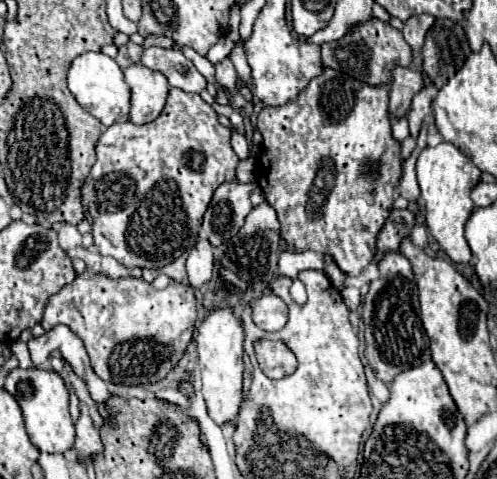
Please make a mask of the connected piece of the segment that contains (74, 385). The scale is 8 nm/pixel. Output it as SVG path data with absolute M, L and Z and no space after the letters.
M63 361L61 375L63 373L65 373L67 381L71 383L71 389L79 397L79 409L81 409L81 415L79 415L79 419L75 423L75 427L77 427L75 449L79 451L79 455L89 455L93 459L103 449L103 443L99 439L99 429L103 425L103 417L99 415L97 403L93 403L85 381L81 377L77 377L73 373L73 369L69 367L69 363L65 363L65 361Z

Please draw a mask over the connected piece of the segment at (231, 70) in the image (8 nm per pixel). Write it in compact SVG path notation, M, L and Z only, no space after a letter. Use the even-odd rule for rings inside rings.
M225 57L223 61L219 61L219 63L215 65L215 77L217 77L217 81L219 81L227 91L237 89L237 85L239 85L239 75L237 75L237 71L235 71L235 67L233 67L233 63L231 63L229 57Z

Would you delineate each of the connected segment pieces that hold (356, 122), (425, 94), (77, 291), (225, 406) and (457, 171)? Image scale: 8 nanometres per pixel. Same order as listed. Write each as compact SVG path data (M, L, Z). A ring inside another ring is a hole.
M323 69L323 73L315 79L309 81L309 85L299 93L297 99L279 105L279 107L265 107L259 117L257 117L257 129L263 135L263 151L267 155L267 165L265 167L265 179L259 179L257 183L261 185L267 203L277 211L279 215L279 223L281 223L281 237L289 243L289 247L293 247L295 251L321 251L321 253L331 253L335 263L341 267L341 271L345 271L349 277L359 275L361 269L365 269L375 255L375 239L377 233L381 231L383 223L389 217L389 211L393 207L393 191L395 191L395 183L401 179L401 171L403 171L403 161L401 161L401 143L395 141L395 137L391 135L391 115L389 115L389 91L387 85L367 85L361 83L341 71L333 71L333 69Z
M427 85L413 97L413 103L411 103L411 109L409 109L409 115L407 115L413 137L419 135L419 127L421 127L423 117L431 113L431 101L435 99L435 95L437 95L437 87Z
M91 275L91 277L75 277L73 283L65 285L57 295L49 297L45 305L41 325L49 331L51 327L63 323L73 333L77 333L85 349L91 357L91 367L95 373L109 381L109 383L123 383L123 385L137 385L137 383L155 383L163 379L185 355L187 345L193 339L193 325L197 319L197 297L193 287L171 283L165 289L157 291L147 281L135 277L123 279L109 279L105 275Z
M219 307L205 315L203 323L197 329L197 367L201 373L201 393L207 403L209 417L223 425L237 417L241 407L241 389L243 389L243 327L241 317L233 313L231 307Z
M439 143L437 147L425 147L417 159L417 179L421 197L425 201L425 223L429 233L441 245L441 249L455 263L469 263L471 249L465 239L465 223L475 211L471 201L471 189L481 181L481 171L465 157L453 143Z

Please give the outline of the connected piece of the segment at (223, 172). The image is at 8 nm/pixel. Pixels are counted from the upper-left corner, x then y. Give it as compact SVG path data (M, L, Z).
M173 87L169 91L167 105L165 105L163 113L155 121L145 123L145 125L135 125L131 121L119 121L119 123L113 123L111 127L107 127L101 133L101 137L99 137L99 141L95 145L95 153L97 153L97 161L91 167L87 179L85 179L83 187L81 187L81 199L83 199L83 207L85 207L85 219L93 227L95 247L99 249L101 255L113 257L113 259L117 259L125 267L141 267L141 269L159 269L159 267L165 267L165 265L173 263L181 253L185 253L187 249L191 249L195 245L197 233L199 233L199 227L201 227L201 221L203 221L203 213L205 213L205 209L207 209L207 205L211 201L213 191L221 183L235 179L235 167L239 163L239 157L235 155L235 151L231 147L231 129L219 123L219 117L215 113L215 109L209 103L205 103L197 93L185 93L185 91L177 89L177 87Z

